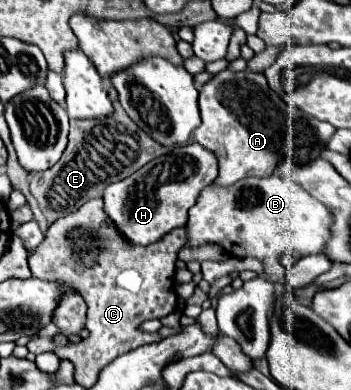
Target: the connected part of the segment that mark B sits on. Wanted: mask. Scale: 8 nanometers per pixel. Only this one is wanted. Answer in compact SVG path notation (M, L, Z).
M276 175L246 177L246 179L236 181L234 185L228 185L228 187L212 183L202 189L194 207L190 209L190 217L186 223L186 237L188 237L186 245L188 247L202 247L202 245L214 243L214 245L220 245L224 249L224 253L228 253L230 257L232 255L238 259L256 257L262 261L264 277L268 277L268 281L286 285L286 269L282 267L278 257L288 253L298 261L304 255L320 253L322 245L326 245L326 241L330 237L330 223L332 223L332 217L330 217L326 205L322 205L320 201L310 197L310 193L300 189L300 185L294 185L292 181L276 177Z

